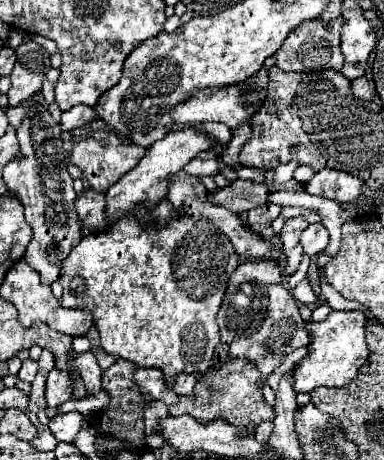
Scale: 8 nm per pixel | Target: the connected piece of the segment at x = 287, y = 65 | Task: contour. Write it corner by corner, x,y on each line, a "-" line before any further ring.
335,18
331,22
323,22
323,20
305,20
303,24
299,24
299,28
295,28
285,44
277,50
275,58
277,58
277,66
285,72
311,72
311,70
341,70
343,66
343,56
341,56
341,48
339,48
339,32
341,32
341,24
343,20

